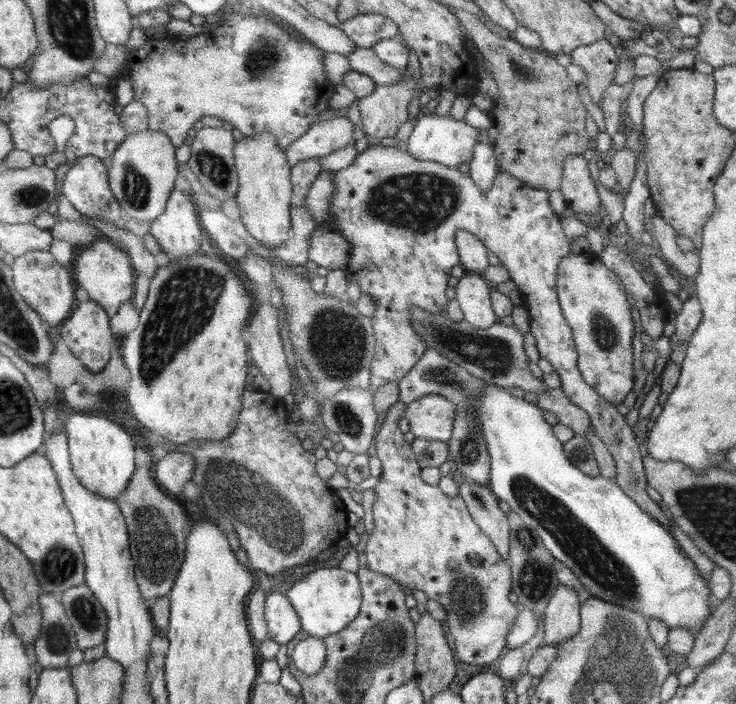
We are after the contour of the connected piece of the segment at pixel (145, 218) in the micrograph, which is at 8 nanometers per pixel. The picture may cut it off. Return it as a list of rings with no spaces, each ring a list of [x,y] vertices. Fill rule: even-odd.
[[[148,128],[144,132],[128,134],[126,140],[114,151],[108,172],[109,185],[127,219],[151,223],[165,211],[178,174],[175,149],[164,132]]]

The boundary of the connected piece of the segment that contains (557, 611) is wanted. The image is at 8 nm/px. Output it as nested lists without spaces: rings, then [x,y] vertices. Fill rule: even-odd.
[[[559,583],[544,613],[544,645],[554,646],[576,636],[582,601],[583,597],[573,588]]]

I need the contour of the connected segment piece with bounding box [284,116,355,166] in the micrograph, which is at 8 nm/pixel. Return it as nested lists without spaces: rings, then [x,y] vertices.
[[[349,117],[313,122],[306,133],[297,138],[286,150],[290,166],[308,158],[326,157],[349,151],[353,144],[354,123]]]

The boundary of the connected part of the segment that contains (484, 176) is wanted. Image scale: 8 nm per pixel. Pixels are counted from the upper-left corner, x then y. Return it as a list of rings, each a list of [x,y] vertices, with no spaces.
[[[477,142],[473,150],[472,160],[469,163],[470,178],[482,192],[492,188],[497,173],[496,168],[499,167],[493,149],[493,145]]]

